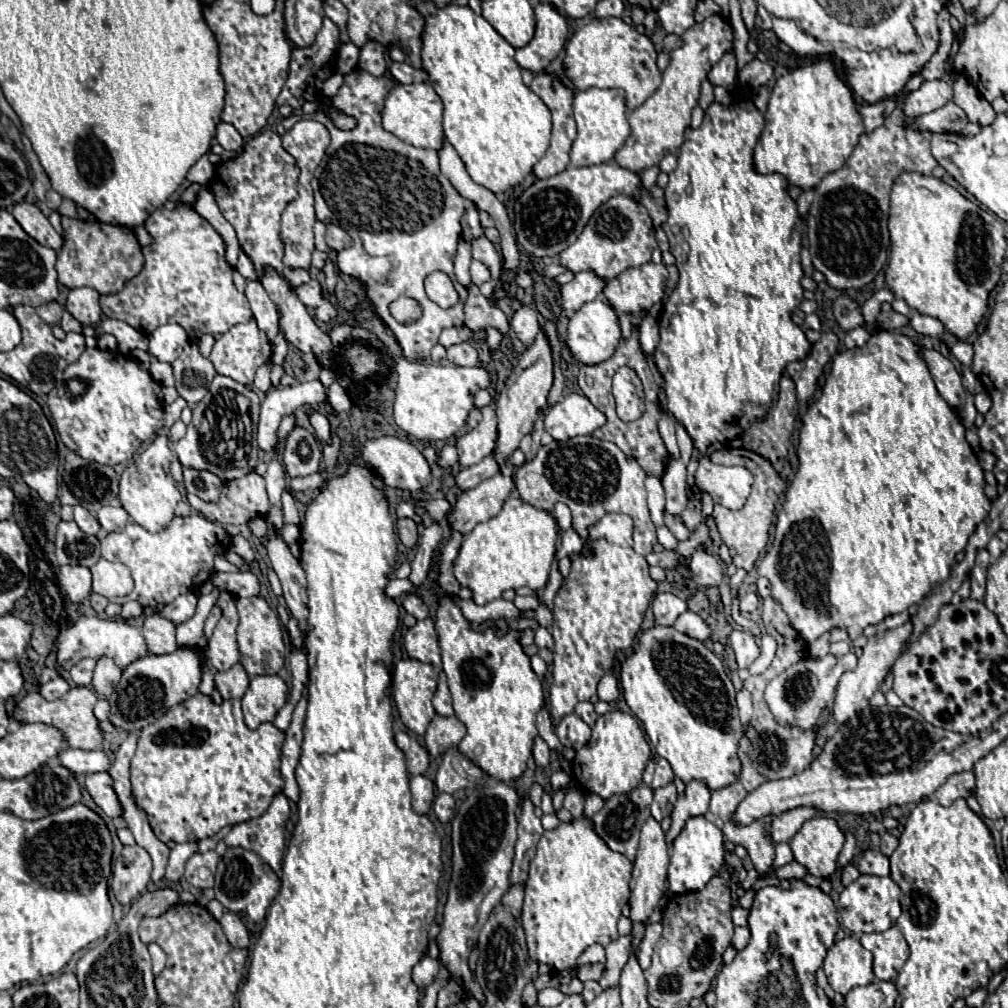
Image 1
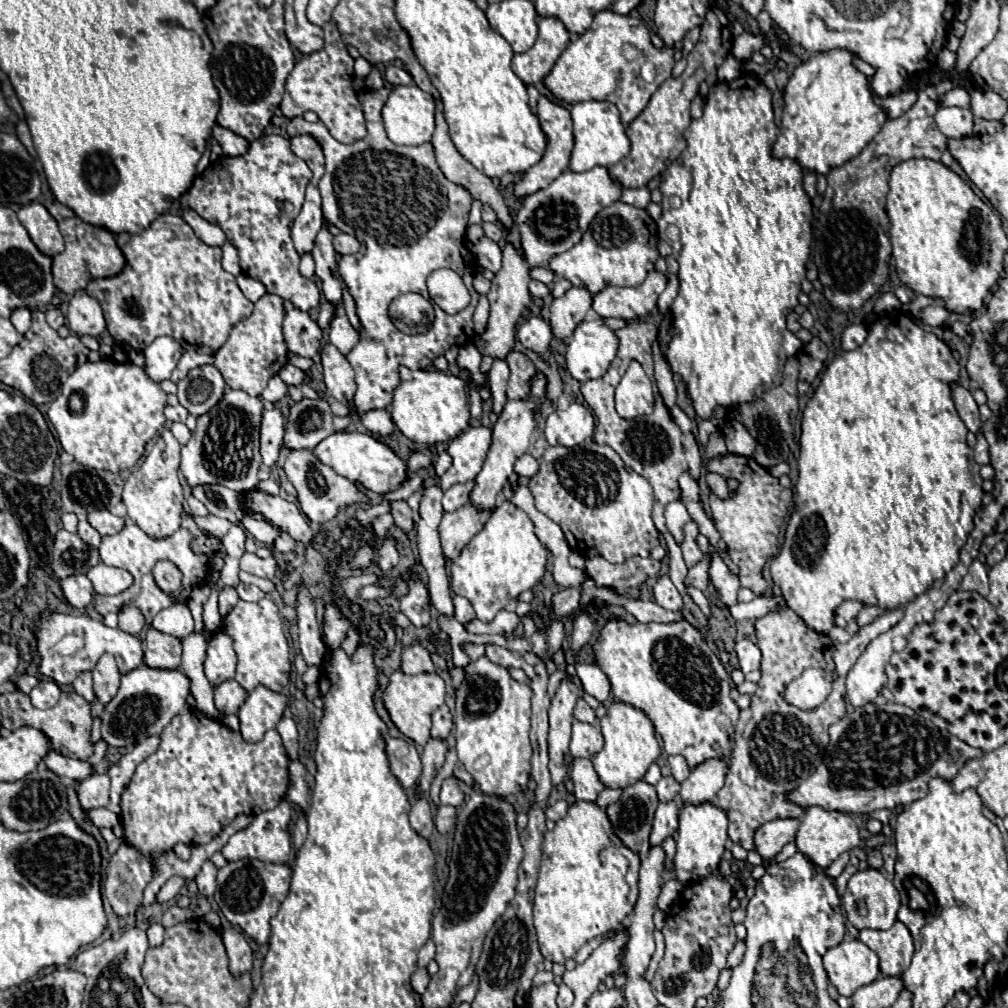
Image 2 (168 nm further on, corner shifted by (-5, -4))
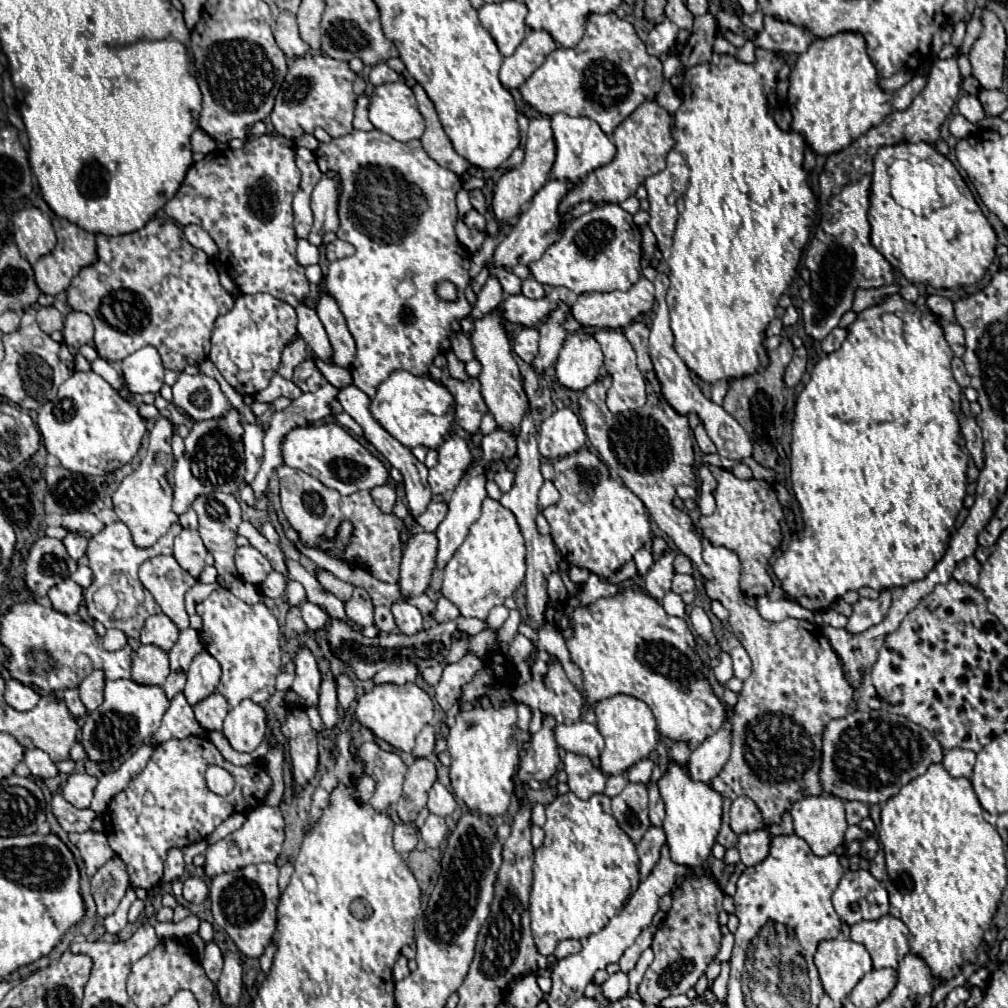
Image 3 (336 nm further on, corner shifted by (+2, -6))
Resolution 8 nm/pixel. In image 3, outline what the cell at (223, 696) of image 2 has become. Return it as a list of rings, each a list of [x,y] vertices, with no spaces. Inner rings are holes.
[[[215,692],[209,698],[205,698],[203,702],[199,702],[193,708],[193,712],[195,712],[195,720],[199,722],[199,726],[203,730],[213,732],[213,730],[221,730],[223,720],[225,720],[225,716],[229,712],[229,704],[219,692]]]

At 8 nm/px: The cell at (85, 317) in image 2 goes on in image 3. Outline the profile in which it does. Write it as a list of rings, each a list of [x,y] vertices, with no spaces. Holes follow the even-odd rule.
[[[71,312],[65,318],[63,342],[69,348],[75,348],[75,350],[79,350],[85,344],[91,344],[93,342],[93,322],[91,322],[91,318],[83,312]]]

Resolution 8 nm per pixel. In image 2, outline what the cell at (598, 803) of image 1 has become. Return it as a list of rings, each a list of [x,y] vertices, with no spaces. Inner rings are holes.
[[[604,788],[604,790],[598,794],[598,798],[596,798],[596,804],[598,804],[600,808],[606,808],[608,804],[614,804],[614,802],[620,798],[620,794],[622,794],[622,790]]]

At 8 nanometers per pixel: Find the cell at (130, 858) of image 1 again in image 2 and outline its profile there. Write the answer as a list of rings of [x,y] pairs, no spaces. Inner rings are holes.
[[[130,844],[112,854],[106,868],[104,892],[118,916],[132,916],[140,904],[146,884],[152,880],[152,862]]]

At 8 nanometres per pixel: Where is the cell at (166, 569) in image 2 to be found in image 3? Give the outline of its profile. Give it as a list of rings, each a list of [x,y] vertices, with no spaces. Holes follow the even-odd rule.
[[[155,556],[143,562],[139,568],[139,580],[179,630],[189,628],[183,596],[197,580],[189,576],[173,556]]]

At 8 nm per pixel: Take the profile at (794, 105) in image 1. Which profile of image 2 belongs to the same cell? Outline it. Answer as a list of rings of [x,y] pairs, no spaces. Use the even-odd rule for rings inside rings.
[[[848,50],[820,52],[814,54],[810,60],[802,62],[784,88],[784,112],[772,152],[774,158],[794,160],[802,170],[814,174],[828,174],[832,168],[838,168],[848,160],[856,158],[886,120],[888,118],[884,110],[876,104],[876,98],[868,86],[868,78],[852,66],[852,54]]]

